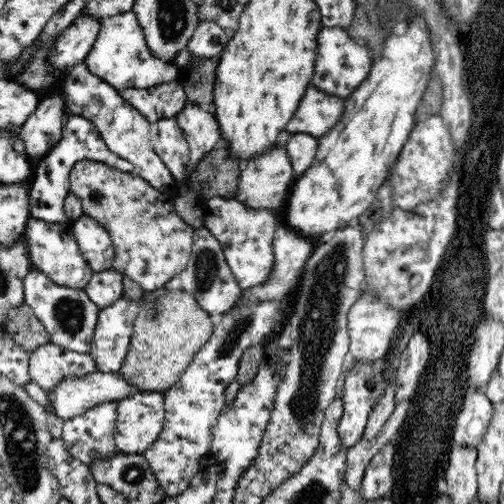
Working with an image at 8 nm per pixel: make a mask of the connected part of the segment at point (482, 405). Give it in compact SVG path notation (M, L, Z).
M469 386L461 410L455 419L452 446L476 446L488 430L488 424L490 424L490 418L492 418L494 410L493 405L486 395L486 388L476 389L476 387Z

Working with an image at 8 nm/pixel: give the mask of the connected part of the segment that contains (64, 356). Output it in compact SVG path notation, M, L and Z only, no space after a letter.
M52 342L30 352L30 380L45 391L54 390L66 378L86 376L96 371L90 354L65 350Z

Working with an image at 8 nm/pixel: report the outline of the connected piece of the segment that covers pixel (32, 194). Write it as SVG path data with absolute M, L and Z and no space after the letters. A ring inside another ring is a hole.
M70 114L66 125L64 125L64 130L62 130L62 140L54 148L51 148L46 156L37 160L34 173L27 183L30 217L48 223L62 223L67 220L64 202L70 192L70 170L80 160L100 162L122 172L132 173L134 170L134 165L128 162L128 159L124 159L108 149L94 123L82 116Z

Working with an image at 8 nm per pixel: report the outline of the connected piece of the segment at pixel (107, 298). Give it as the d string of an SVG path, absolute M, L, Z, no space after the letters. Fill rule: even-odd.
M114 268L96 272L82 290L102 309L124 297L123 275Z

